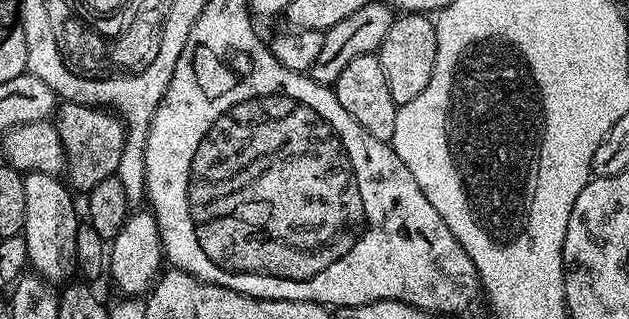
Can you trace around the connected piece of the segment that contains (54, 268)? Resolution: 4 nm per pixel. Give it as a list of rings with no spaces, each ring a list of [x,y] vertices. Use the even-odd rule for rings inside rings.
[[[27,174],[25,177],[25,224],[22,236],[25,248],[29,248],[27,261],[34,273],[52,284],[59,284],[62,278],[70,279],[70,274],[76,273],[77,228],[81,224],[81,214],[75,211],[68,183],[59,181],[63,180],[53,174]]]

